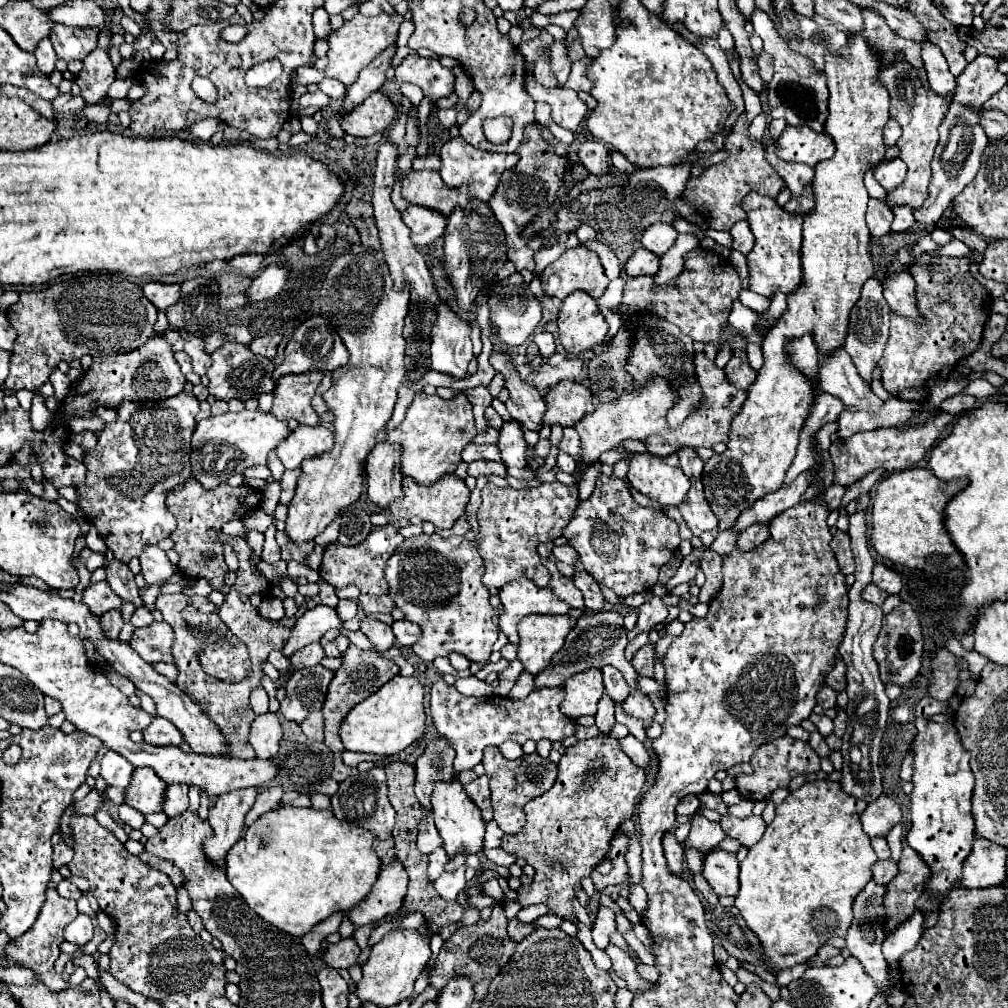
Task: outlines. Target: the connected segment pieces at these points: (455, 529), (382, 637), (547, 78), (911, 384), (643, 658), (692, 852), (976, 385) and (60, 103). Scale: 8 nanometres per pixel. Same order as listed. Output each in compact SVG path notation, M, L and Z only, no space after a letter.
M461 517L451 529L447 529L447 531L437 531L441 537L451 537L451 535L465 535L467 531L469 531L471 527L469 527L469 523L467 523L467 519L465 517Z
M361 619L361 631L367 635L367 639L373 643L377 651L387 651L393 647L395 637L391 633L391 625L385 625L375 619Z
M537 59L537 61L533 63L533 69L535 69L535 77L537 77L537 81L539 81L543 87L547 87L547 89L555 89L555 87L559 87L557 79L555 79L553 73L551 73L551 67L549 67L543 59Z
M972 251L969 257L933 257L929 253L923 253L917 263L909 269L915 279L915 293L917 293L917 309L925 317L923 325L915 325L913 321L891 313L891 335L887 341L887 349L883 359L879 361L879 367L883 369L883 387L899 397L901 401L927 401L929 391L935 383L947 381L951 373L957 369L957 365L969 357L973 351L979 349L983 327L991 315L991 295L987 289L983 289L973 275L969 273L969 266L973 261L980 263L983 254Z
M647 643L643 649L637 651L637 655L631 661L631 665L637 669L639 675L653 677L653 661L655 661L655 645Z
M685 847L685 855L687 855L687 867L689 867L689 871L691 871L693 875L701 873L705 855L703 855L699 849L693 849L693 847Z
M975 379L975 381L971 381L969 387L963 393L973 395L973 397L979 397L979 399L989 399L993 395L1001 395L1001 391L995 389L987 379Z
M59 95L53 101L53 109L57 113L77 113L87 107L87 101L83 97L71 97L71 95Z

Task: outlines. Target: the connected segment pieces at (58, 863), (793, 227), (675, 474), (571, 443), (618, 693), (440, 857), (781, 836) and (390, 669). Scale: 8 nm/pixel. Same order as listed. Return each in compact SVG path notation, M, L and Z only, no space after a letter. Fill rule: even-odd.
M63 841L53 845L53 867L55 869L67 865L71 859L73 859L73 849L71 847L67 847Z
M757 193L747 197L743 205L751 231L755 235L755 247L747 255L749 289L759 295L765 295L767 299L771 299L775 291L781 291L785 295L793 293L803 283L803 275L801 275L803 217L791 217L785 209L777 205L777 201L771 201L771 197L759 197Z
M611 449L603 453L601 463L615 465L621 459L629 461L629 481L631 485L657 501L663 507L679 507L685 501L689 491L689 479L681 471L681 467L669 467L661 457L651 453L627 455L623 449Z
M565 427L565 435L559 441L559 451L569 453L575 461L579 461L581 455L581 445L579 445L579 433L573 427Z
M609 665L604 666L601 671L603 671L603 681L605 681L605 693L613 699L615 705L619 705L627 697L627 693L631 691L625 677L621 675L619 669Z
M435 849L435 853L431 853L429 869L427 869L427 879L431 883L435 883L435 879L443 873L443 867L447 861L449 861L449 857L447 857L447 853L443 853L443 849Z
M805 783L801 789L791 791L777 807L777 815L773 823L767 825L761 841L753 845L749 855L739 863L741 887L735 897L735 907L741 911L747 927L757 935L761 945L759 955L771 971L807 963L829 937L847 937L847 929L853 925L853 901L871 881L871 865L877 861L859 821L865 807L865 801L845 795L839 783Z
M351 645L345 653L343 653L343 665L335 671L333 681L329 683L329 693L327 693L327 701L323 705L323 715L325 715L325 745L335 753L335 769L331 773L331 777L335 781L345 781L351 775L357 775L357 767L349 767L341 761L341 751L343 751L343 743L339 741L339 721L343 721L343 715L349 713L349 709L353 709L357 703L361 703L363 699L367 699L371 693L375 693L381 685L385 685L389 679L393 679L399 673L399 667L391 661L381 657L377 651L363 651L355 645Z

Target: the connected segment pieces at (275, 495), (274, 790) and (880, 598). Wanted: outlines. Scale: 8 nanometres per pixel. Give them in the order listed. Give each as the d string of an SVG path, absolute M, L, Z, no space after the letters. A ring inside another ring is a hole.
M272 481L268 484L261 496L260 507L269 515L273 515L277 505L279 504L279 497L281 493L281 486L279 481Z
M279 785L269 787L269 789L265 789L263 793L259 793L255 805L251 807L251 813L247 813L247 825L251 825L251 823L253 823L255 819L259 819L263 813L271 811L271 809L281 801L283 795L285 795L285 789L279 787Z
M867 585L865 589L863 589L863 593L861 593L861 597L865 599L865 601L869 601L869 603L873 603L873 605L883 605L883 601L887 599L887 593L883 593L877 585Z

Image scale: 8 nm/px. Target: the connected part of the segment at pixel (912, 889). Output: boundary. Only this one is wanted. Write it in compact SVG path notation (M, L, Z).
M903 845L903 855L899 859L899 873L887 885L883 907L885 907L885 935L893 933L907 917L915 913L915 901L921 897L929 877L929 867L923 859L909 847Z

